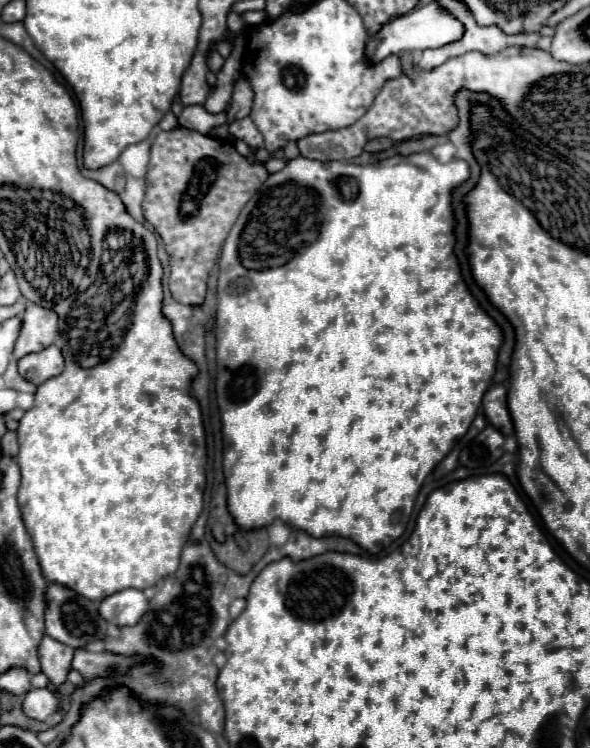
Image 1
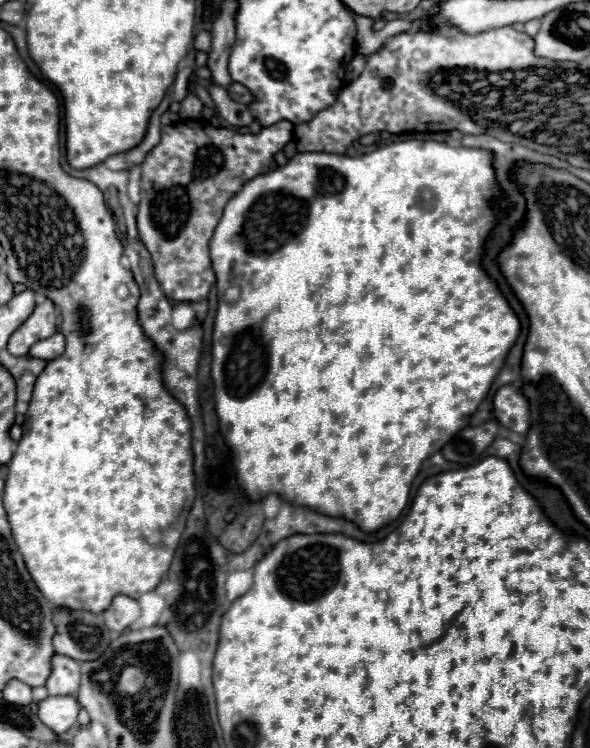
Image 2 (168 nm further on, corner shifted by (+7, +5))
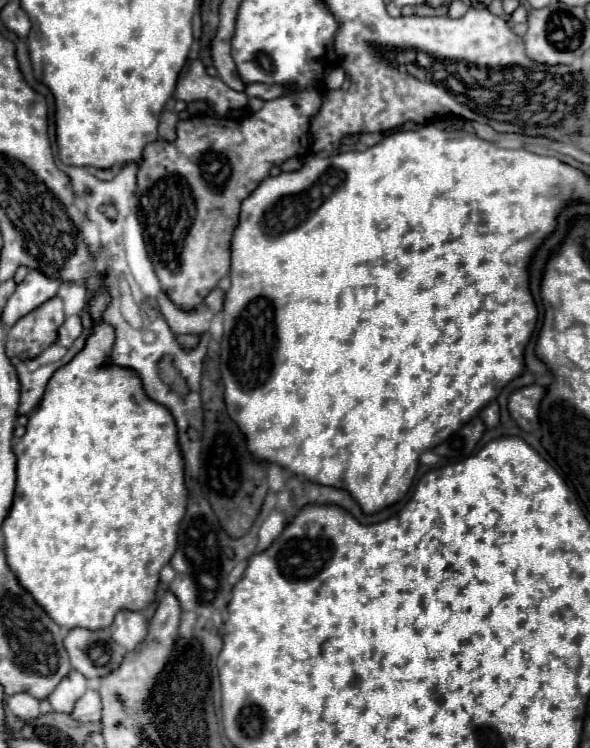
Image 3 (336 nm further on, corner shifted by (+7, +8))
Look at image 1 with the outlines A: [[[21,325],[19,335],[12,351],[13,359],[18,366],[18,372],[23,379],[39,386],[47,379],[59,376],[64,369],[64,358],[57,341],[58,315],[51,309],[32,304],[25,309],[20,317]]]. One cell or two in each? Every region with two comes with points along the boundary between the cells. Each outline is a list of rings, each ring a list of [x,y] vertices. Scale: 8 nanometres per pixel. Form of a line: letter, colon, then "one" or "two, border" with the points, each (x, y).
A: two, border (56, 343), (54, 342), (35, 352), (29, 352), (16, 361)

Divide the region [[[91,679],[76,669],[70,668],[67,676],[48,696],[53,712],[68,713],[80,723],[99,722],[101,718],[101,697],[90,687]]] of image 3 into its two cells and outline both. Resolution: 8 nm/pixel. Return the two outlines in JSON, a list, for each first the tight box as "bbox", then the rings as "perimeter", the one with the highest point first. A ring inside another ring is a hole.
[{"bbox":[47,668,91,713],"perimeter":[[[70,668],[67,676],[63,677],[47,697],[53,712],[71,713],[75,702],[90,688],[90,681],[91,679],[84,677],[82,673],[76,672],[76,669]]]},{"bbox":[71,687,101,723],"perimeter":[[[90,687],[75,702],[75,708],[72,709],[71,718],[80,723],[99,722],[101,718],[101,697],[95,688]]]}]

